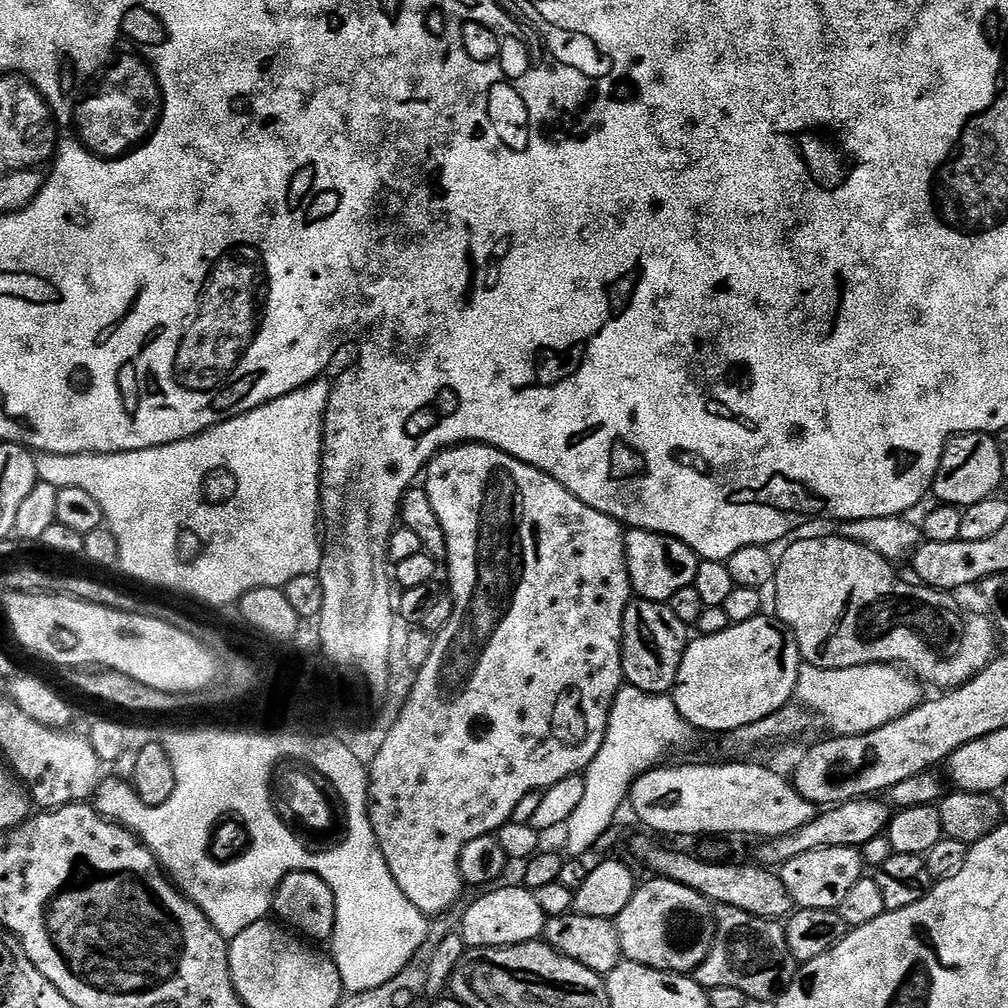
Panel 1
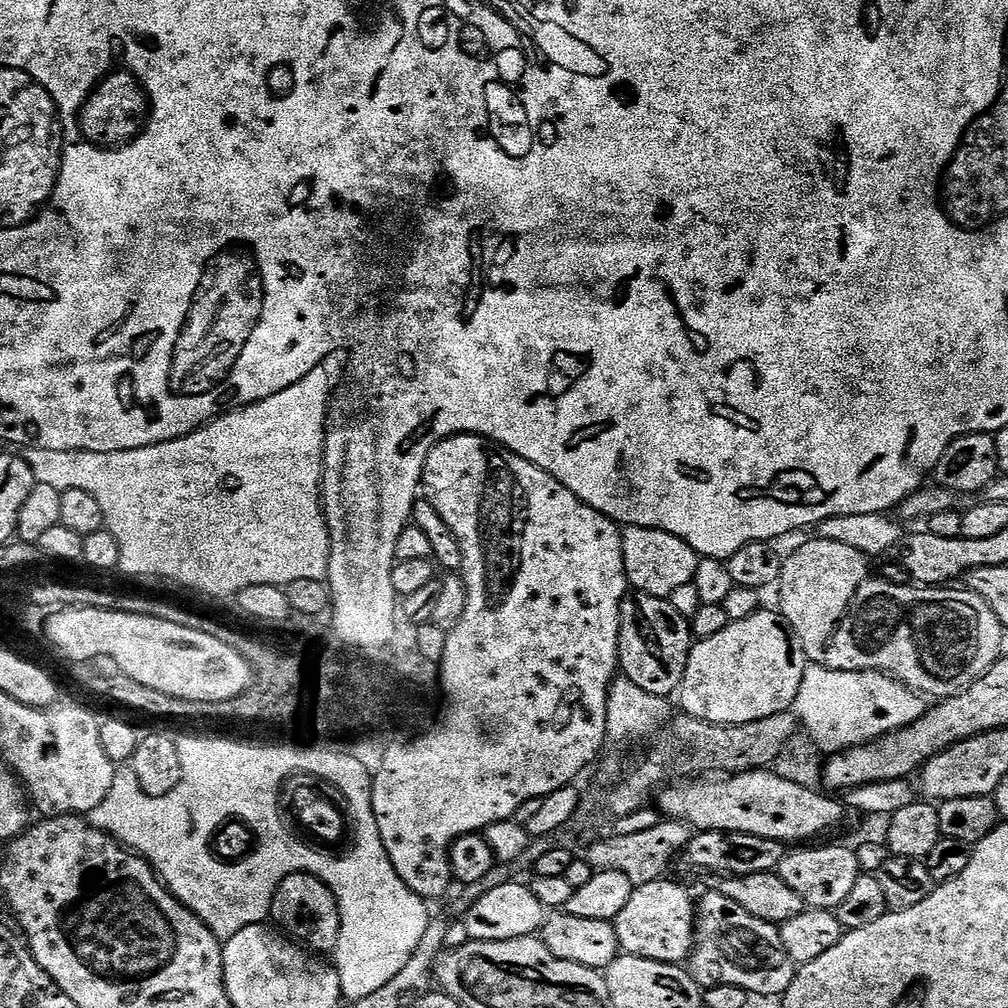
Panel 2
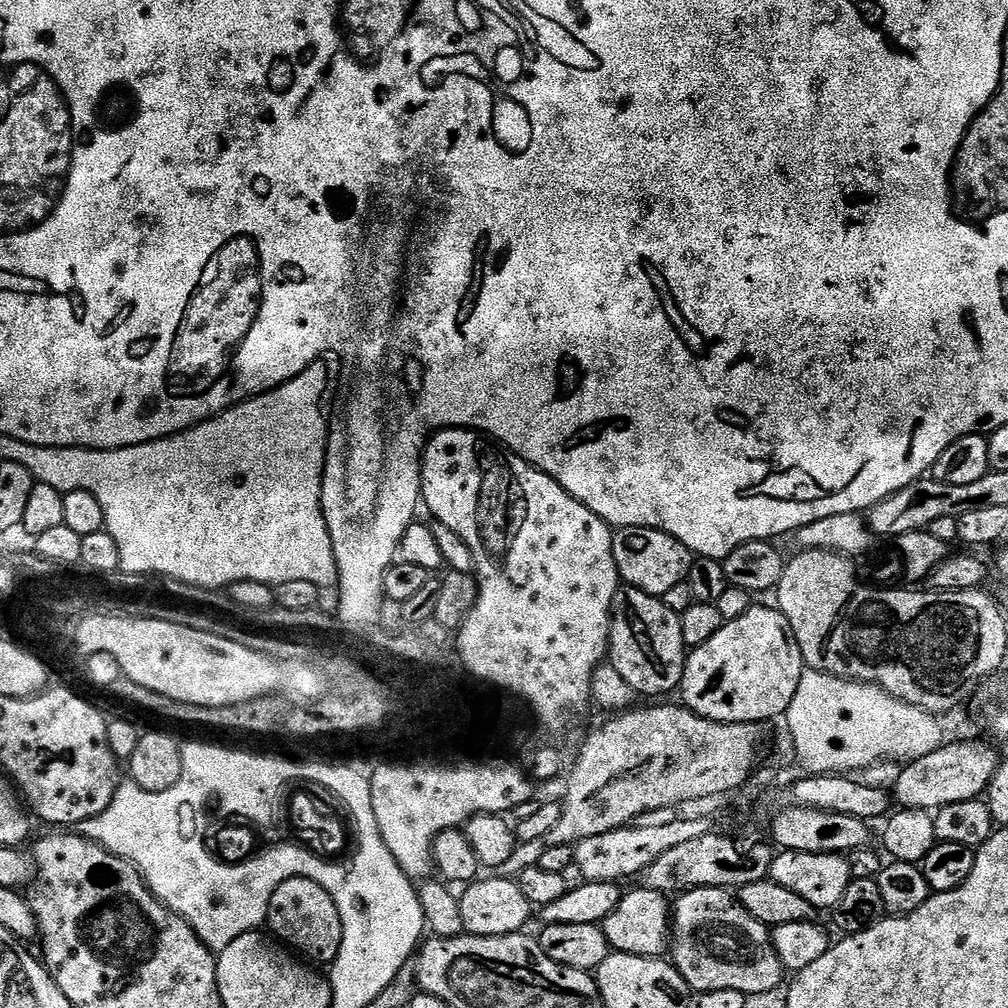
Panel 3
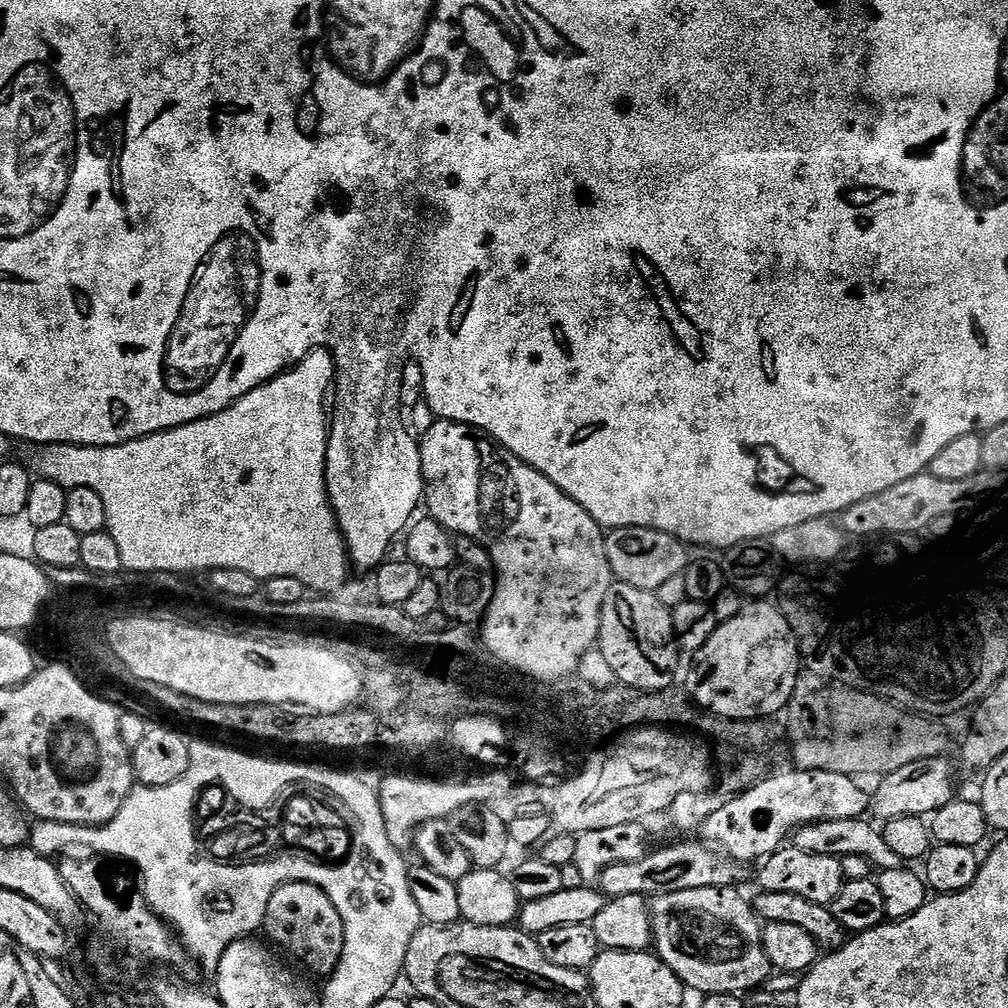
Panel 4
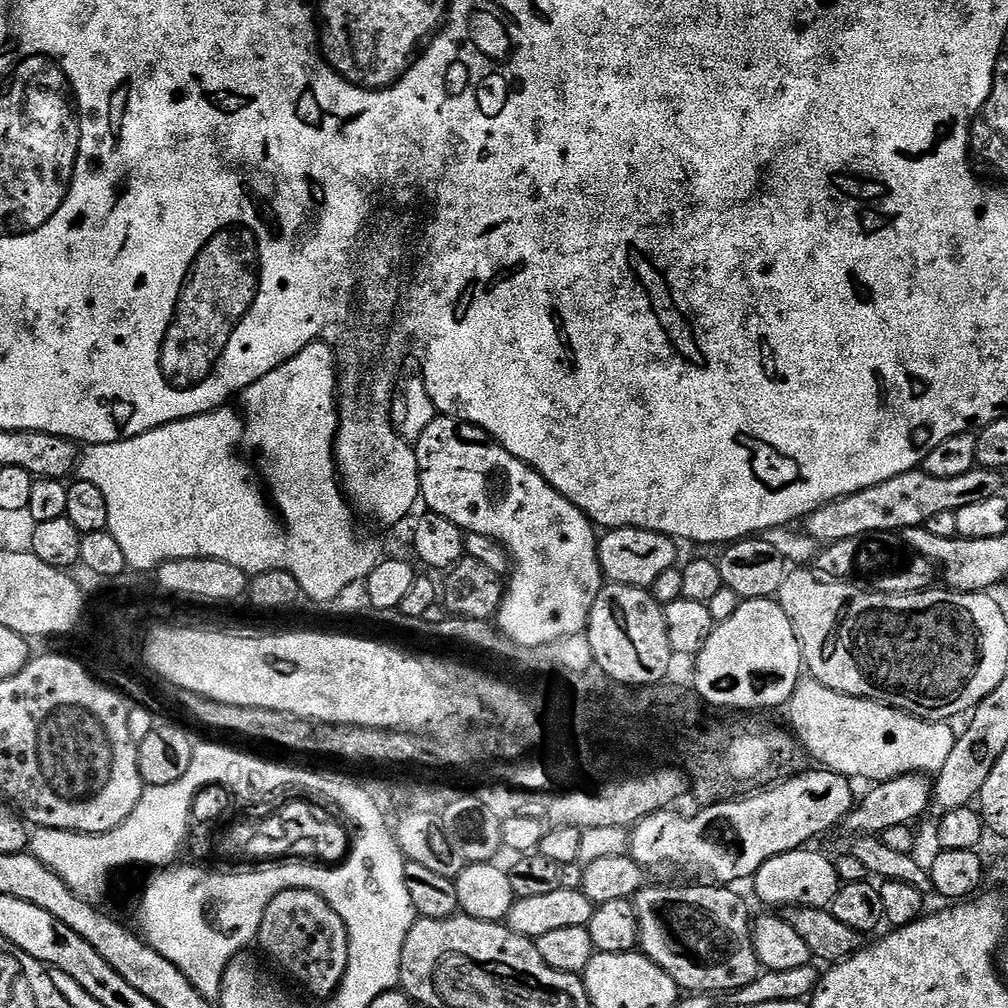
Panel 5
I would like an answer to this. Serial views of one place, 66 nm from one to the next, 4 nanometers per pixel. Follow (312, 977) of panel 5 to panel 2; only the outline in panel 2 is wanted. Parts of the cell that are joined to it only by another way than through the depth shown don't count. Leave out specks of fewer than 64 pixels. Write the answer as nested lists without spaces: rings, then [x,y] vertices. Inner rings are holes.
[[[295,872],[293,876],[287,876],[272,895],[270,920],[285,937],[303,946],[309,953],[332,954],[336,951],[340,937],[340,907],[336,905],[332,891],[316,876],[309,876],[307,872]]]

